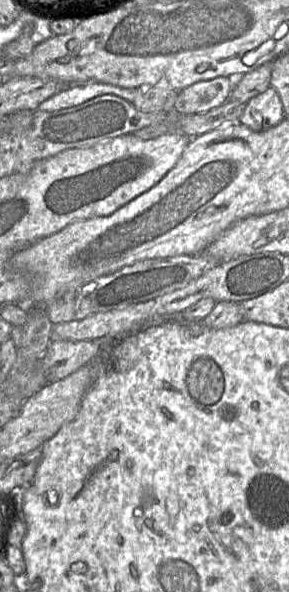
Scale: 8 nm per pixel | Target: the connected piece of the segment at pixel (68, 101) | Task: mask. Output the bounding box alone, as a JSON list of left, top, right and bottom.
[38,82,137,111]

